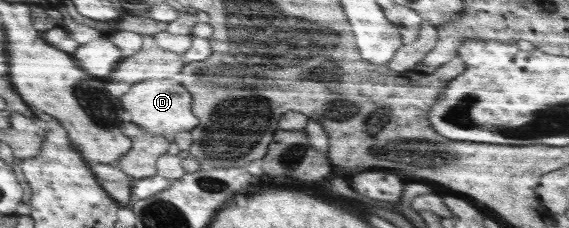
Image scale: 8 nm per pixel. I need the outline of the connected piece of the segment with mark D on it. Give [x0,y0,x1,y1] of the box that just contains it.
[122,80,199,136]

